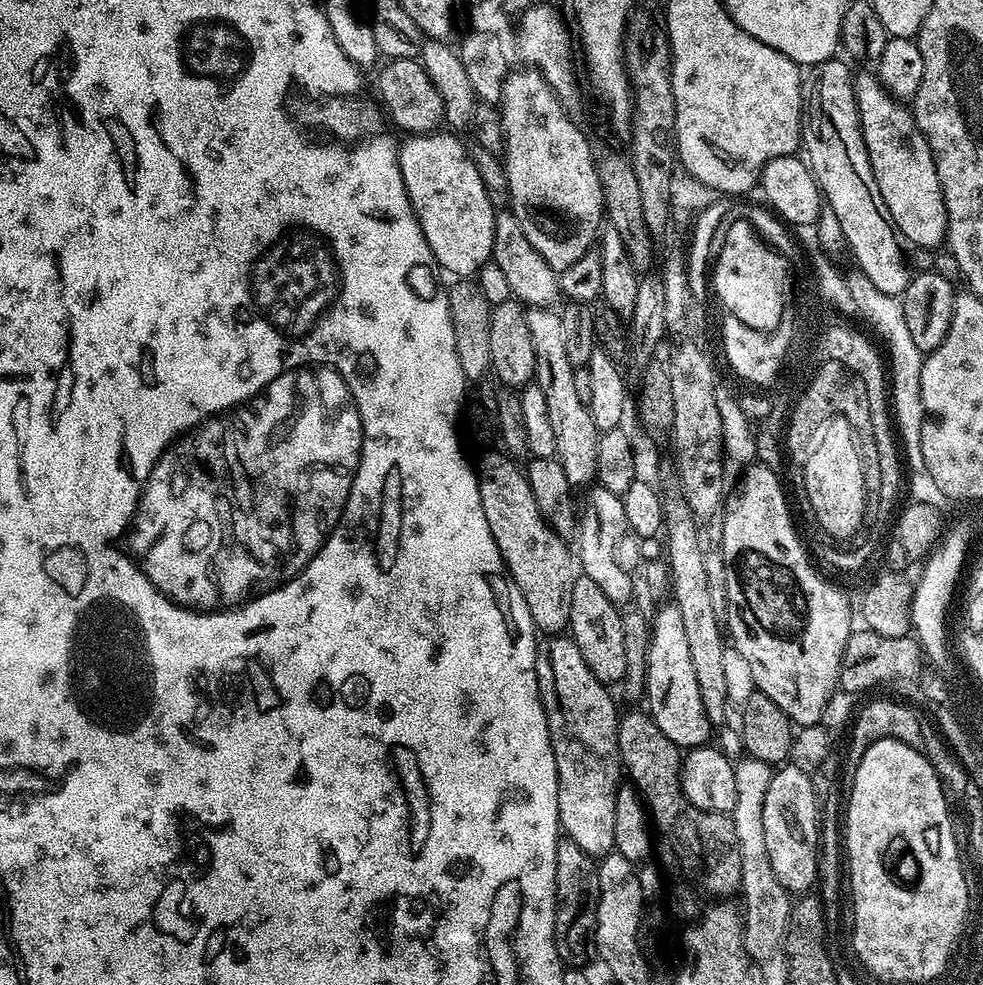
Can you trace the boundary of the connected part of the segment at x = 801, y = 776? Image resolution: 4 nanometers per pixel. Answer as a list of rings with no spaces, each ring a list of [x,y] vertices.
[[[780,766],[772,772],[763,803],[762,831],[766,834],[766,851],[770,853],[774,876],[789,894],[807,893],[811,889],[808,887],[818,880],[822,818],[816,807],[816,791],[809,773],[795,766]]]

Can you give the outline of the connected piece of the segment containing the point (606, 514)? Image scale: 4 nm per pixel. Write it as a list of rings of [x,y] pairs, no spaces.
[[[592,486],[585,492],[588,493],[585,494],[584,504],[582,500],[582,507],[578,512],[574,541],[574,548],[578,553],[578,567],[582,575],[591,578],[604,591],[610,602],[620,606],[623,605],[623,600],[628,600],[632,596],[632,576],[620,565],[620,560],[616,557],[620,542],[624,536],[629,535],[626,510],[622,510],[620,497],[615,496],[610,490]]]

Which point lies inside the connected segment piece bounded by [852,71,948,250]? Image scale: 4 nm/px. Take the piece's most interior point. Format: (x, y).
(904, 168)

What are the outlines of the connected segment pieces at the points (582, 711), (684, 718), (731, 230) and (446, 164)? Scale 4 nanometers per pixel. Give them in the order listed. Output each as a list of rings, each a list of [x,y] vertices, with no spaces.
[[[548,634],[537,643],[536,677],[538,678],[538,686],[540,687],[540,701],[544,707],[546,722],[548,723],[550,746],[554,750],[554,762],[558,770],[558,818],[560,819],[560,827],[563,835],[569,836],[574,842],[578,842],[578,846],[582,846],[582,850],[586,850],[586,854],[590,854],[594,858],[603,858],[609,852],[613,851],[616,846],[614,842],[615,796],[622,785],[622,765],[620,762],[620,751],[618,750],[620,716],[618,715],[618,711],[616,712],[616,704],[612,701],[611,694],[608,693],[611,692],[609,685],[598,682],[598,678],[594,678],[590,666],[586,666],[586,658],[582,658],[582,650],[578,650],[578,646],[573,642],[571,635],[568,634]]]
[[[675,602],[664,604],[650,620],[652,637],[648,647],[648,679],[646,681],[646,711],[653,722],[681,750],[702,748],[714,732],[714,725],[702,706],[702,694],[698,691],[698,677],[690,662],[690,649],[682,627],[682,613]]]
[[[733,219],[726,230],[724,244],[715,255],[712,288],[720,299],[719,307],[754,330],[770,333],[781,327],[790,287],[784,271],[788,260],[759,235],[757,225],[751,219]]]
[[[412,134],[405,144],[398,148],[400,173],[408,201],[412,204],[412,213],[420,224],[422,234],[432,251],[433,261],[441,264],[456,278],[472,278],[483,264],[489,263],[494,242],[495,220],[497,213],[492,207],[488,191],[473,164],[471,155],[452,136],[441,134]]]

